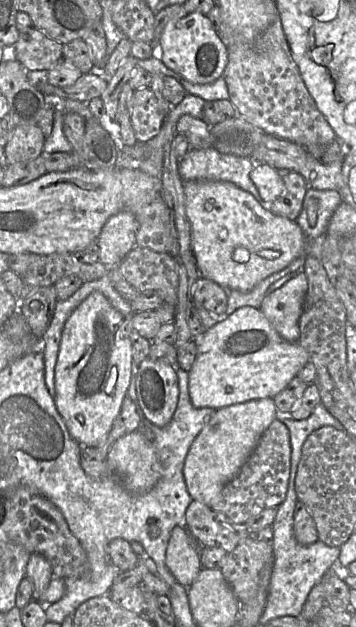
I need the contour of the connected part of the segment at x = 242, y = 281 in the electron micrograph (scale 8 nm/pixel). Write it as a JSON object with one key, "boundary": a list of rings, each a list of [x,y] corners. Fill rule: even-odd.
{"boundary":[[[183,181],[186,214],[191,224],[191,244],[200,277],[240,292],[247,292],[270,275],[286,268],[302,253],[307,239],[295,221],[265,209],[249,192],[223,181]]]}

